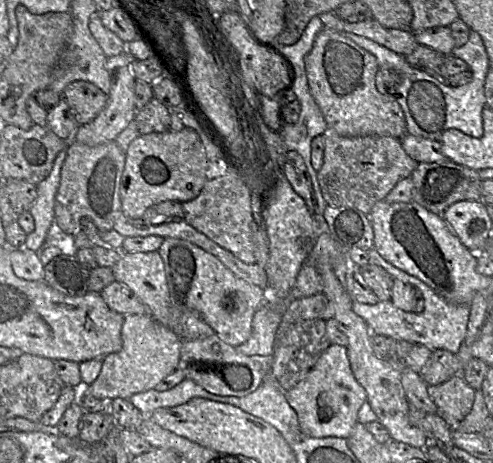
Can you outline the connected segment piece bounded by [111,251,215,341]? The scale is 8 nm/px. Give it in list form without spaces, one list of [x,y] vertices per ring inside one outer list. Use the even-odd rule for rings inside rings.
[[[158,251],[123,253],[111,269],[115,281],[125,284],[149,308],[153,319],[170,328],[181,340],[207,338],[215,334],[197,311],[181,309],[172,303],[164,262]]]

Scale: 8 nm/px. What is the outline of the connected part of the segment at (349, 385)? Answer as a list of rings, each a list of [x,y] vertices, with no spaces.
[[[331,344],[308,374],[285,392],[288,404],[295,410],[302,432],[315,437],[348,439],[358,422],[358,412],[367,401],[365,389],[356,380],[350,366],[347,347]]]

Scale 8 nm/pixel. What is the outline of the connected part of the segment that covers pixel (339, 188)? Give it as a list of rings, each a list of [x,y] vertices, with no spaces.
[[[328,128],[323,137],[324,162],[317,171],[317,180],[330,207],[352,208],[368,214],[399,181],[410,177],[419,164],[406,153],[400,139],[391,136],[341,136]]]

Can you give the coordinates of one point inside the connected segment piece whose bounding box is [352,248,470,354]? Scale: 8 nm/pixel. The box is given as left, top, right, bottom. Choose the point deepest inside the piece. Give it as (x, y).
(442, 325)

